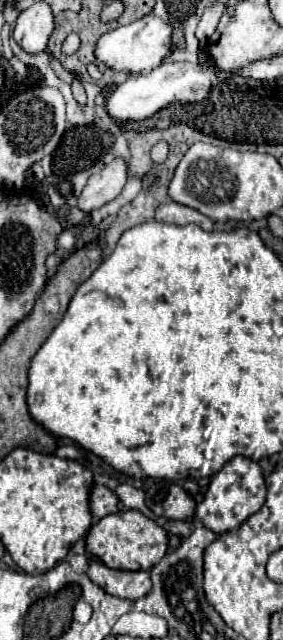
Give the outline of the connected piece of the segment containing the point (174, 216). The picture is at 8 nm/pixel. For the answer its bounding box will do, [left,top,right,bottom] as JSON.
[155,203,213,231]

